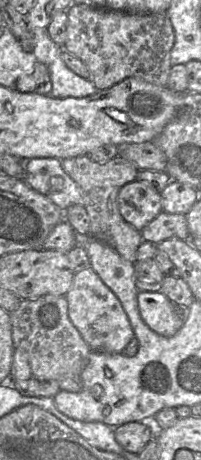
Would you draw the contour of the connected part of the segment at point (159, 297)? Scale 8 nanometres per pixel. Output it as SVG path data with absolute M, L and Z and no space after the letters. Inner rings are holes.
M161 291L137 293L139 312L145 324L164 337L174 336L183 326L184 319Z

